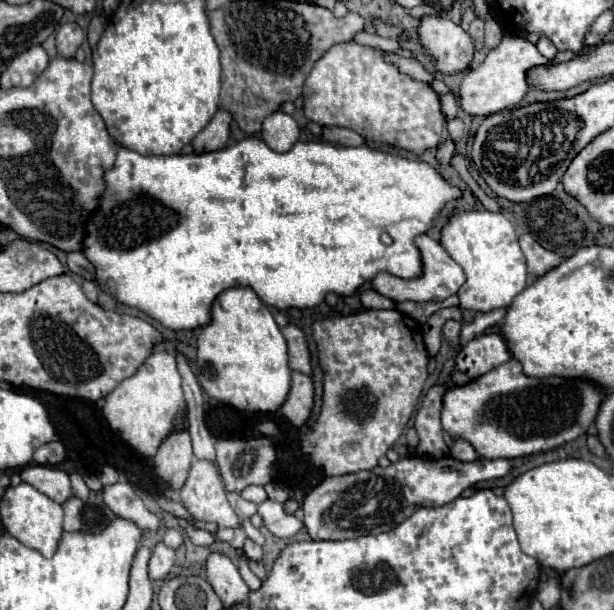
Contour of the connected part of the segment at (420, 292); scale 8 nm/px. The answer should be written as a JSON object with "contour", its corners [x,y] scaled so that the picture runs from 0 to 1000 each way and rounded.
{"contour":[[[695,384],[679,387],[676,390],[676,403],[682,407],[686,416],[686,430],[689,430],[689,449],[682,456],[669,456],[669,459],[656,459],[647,452],[637,452],[634,446],[617,446],[607,459],[604,459],[604,472],[611,472],[617,482],[643,492],[643,495],[660,495],[660,492],[673,492],[673,495],[718,495],[731,485],[738,485],[751,466],[757,462],[757,449],[754,439],[721,410],[721,403],[699,390]]]}

